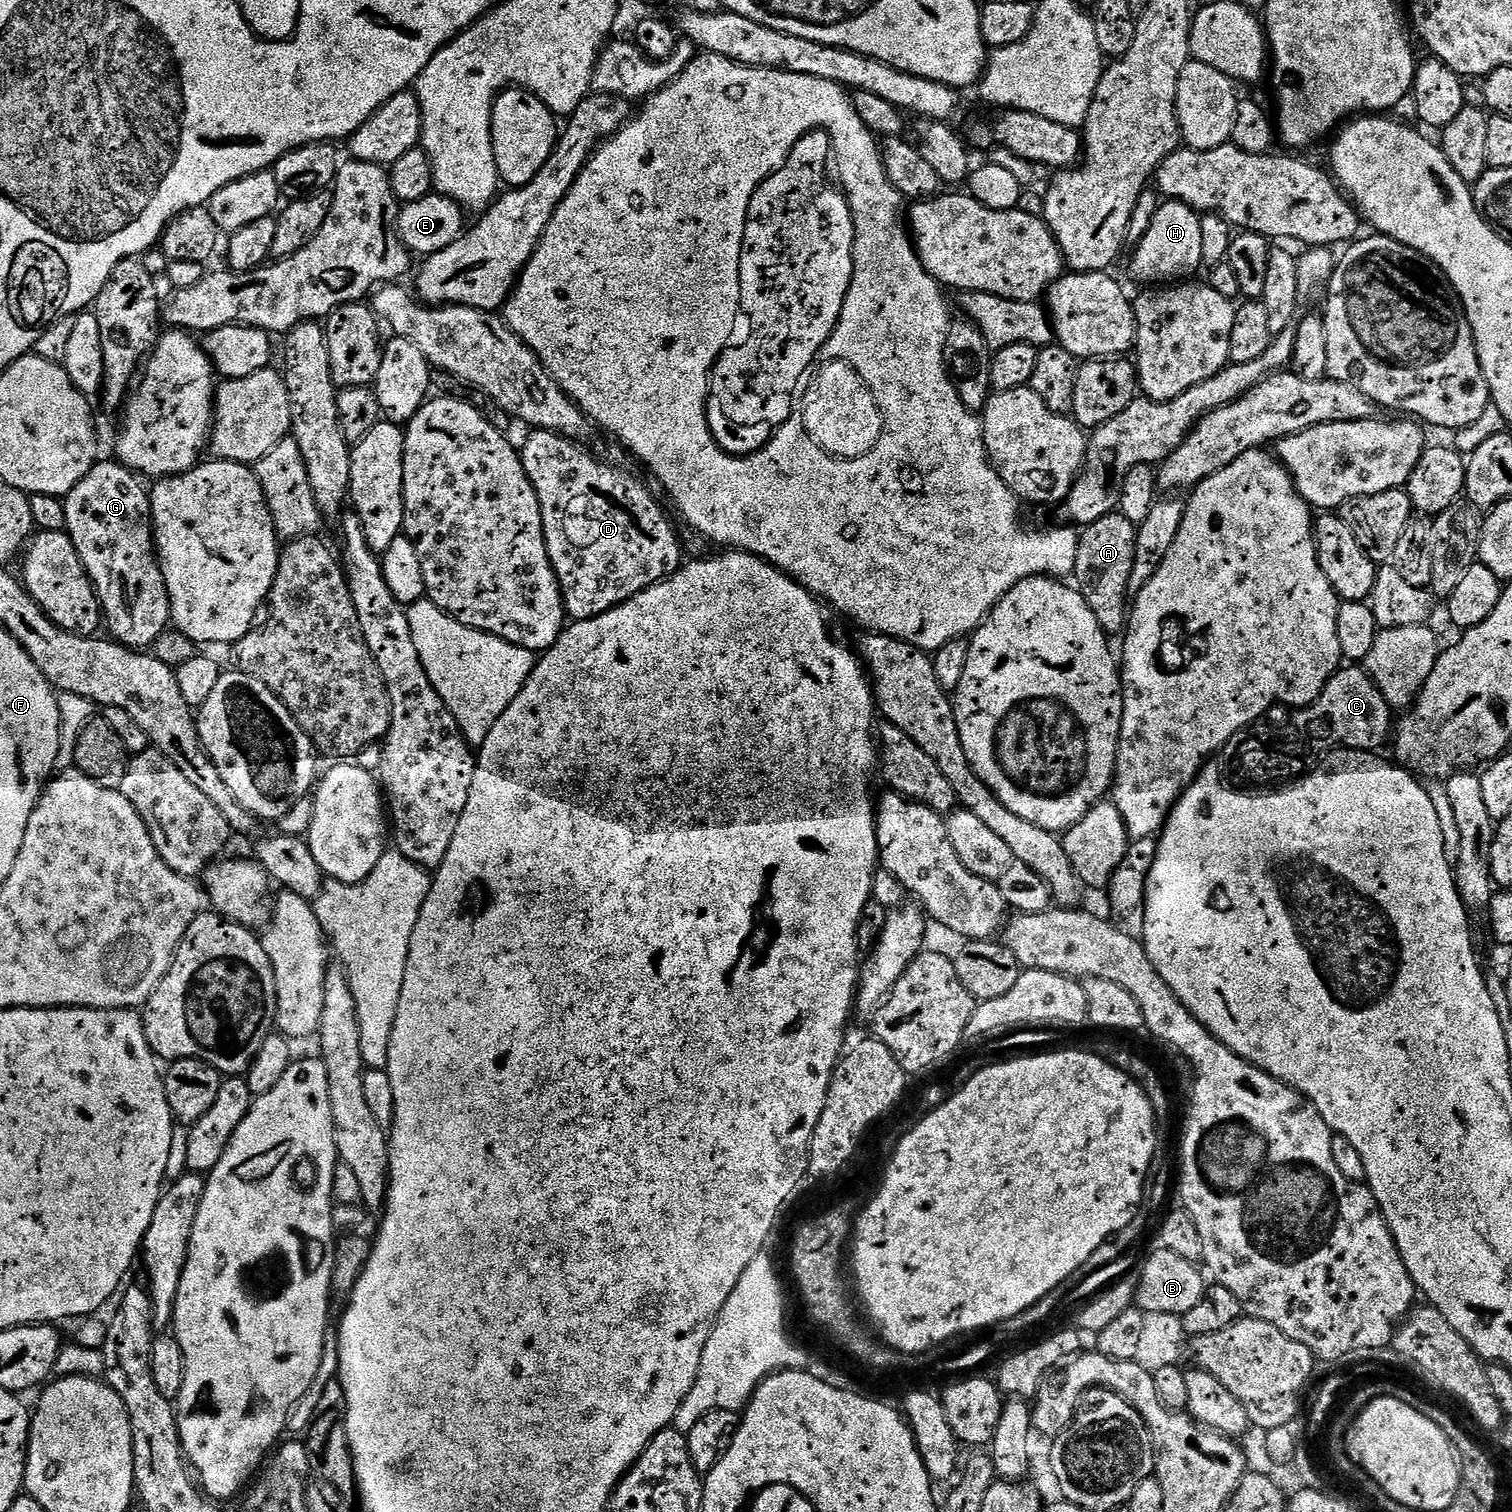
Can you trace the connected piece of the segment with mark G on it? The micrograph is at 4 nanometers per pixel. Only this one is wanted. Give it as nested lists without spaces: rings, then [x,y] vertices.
[[[97,459],[95,466],[63,497],[65,529],[68,537],[82,558],[82,566],[96,587],[100,599],[100,611],[109,628],[111,639],[125,648],[151,649],[158,634],[169,631],[172,607],[166,590],[164,575],[160,569],[160,557],[156,555],[156,541],[152,534],[152,498],[145,481],[132,469],[115,459]]]

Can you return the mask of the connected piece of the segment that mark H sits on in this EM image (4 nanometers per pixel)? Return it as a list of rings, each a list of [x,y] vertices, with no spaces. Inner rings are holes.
[[[1166,200],[1154,216],[1150,230],[1137,243],[1132,258],[1132,274],[1140,282],[1150,286],[1170,284],[1187,279],[1203,265],[1201,215],[1179,200]]]

